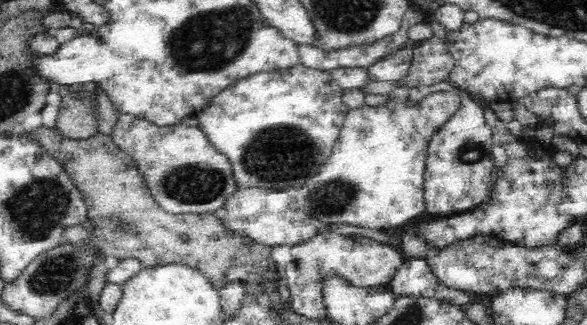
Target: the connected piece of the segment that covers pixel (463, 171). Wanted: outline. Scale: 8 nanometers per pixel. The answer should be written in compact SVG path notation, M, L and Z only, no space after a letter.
M447 80L434 82L433 84L416 84L409 86L408 96L411 101L416 101L422 96L439 91L451 91L461 97L461 106L457 114L447 122L447 126L433 138L429 146L429 158L426 173L426 212L441 213L444 217L459 213L469 212L484 204L491 194L491 169L493 166L493 128L485 121L483 115L483 101L473 97L471 93Z

